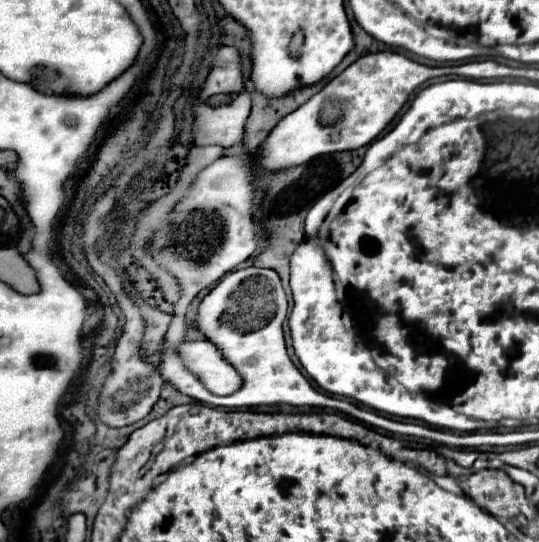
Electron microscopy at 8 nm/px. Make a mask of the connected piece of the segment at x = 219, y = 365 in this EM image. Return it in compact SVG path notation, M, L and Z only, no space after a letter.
M185 341L177 345L177 353L187 369L213 393L231 395L239 389L241 377L223 361L223 355L209 341Z

